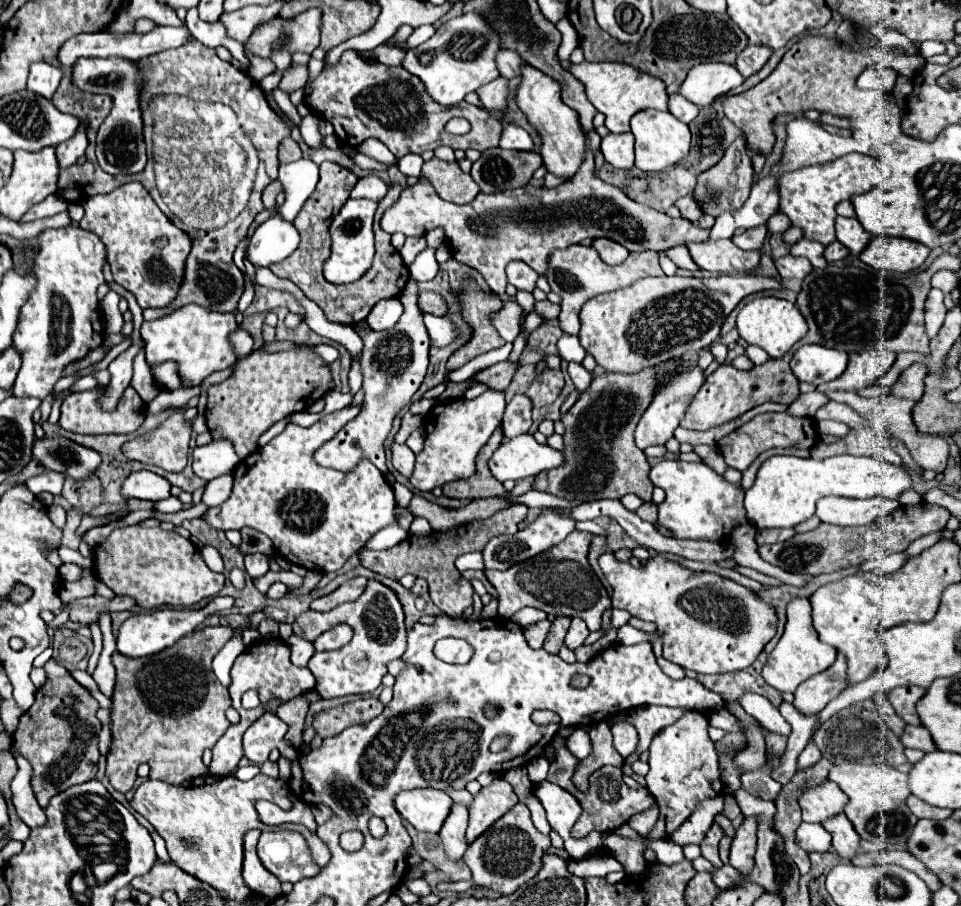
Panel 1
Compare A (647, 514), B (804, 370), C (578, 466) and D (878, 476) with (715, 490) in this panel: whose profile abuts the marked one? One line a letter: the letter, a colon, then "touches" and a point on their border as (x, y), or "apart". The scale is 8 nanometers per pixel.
A: touches (657, 514)
B: apart
C: touches (649, 479)
D: touches (743, 506)

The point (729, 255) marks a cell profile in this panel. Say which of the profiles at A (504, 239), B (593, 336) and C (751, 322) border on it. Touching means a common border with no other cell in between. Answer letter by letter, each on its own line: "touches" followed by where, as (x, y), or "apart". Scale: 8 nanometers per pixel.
A: touches (697, 242)
B: touches (729, 273)
C: apart

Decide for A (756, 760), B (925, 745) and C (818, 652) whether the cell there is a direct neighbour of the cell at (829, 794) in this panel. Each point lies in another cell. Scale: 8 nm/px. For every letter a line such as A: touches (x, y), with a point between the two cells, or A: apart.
A: apart
B: apart
C: apart

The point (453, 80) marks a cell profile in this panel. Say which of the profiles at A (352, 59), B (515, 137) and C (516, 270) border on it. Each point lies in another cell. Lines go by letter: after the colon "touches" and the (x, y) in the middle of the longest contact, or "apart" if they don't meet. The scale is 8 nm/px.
A: touches (426, 89)
B: apart
C: apart

